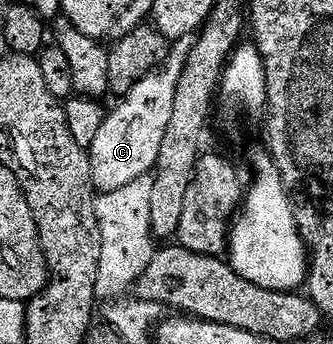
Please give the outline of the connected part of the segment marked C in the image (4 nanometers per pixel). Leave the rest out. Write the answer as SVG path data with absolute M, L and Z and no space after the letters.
M185 36L173 41L170 56L166 63L158 71L150 72L143 80L136 82L136 86L132 86L129 94L121 97L117 101L118 105L107 111L104 126L100 126L96 142L92 142L92 146L88 150L94 187L99 193L121 190L123 186L128 186L128 182L136 182L136 178L144 178L153 173L156 162L160 158L160 146L164 143L164 134L168 131L168 122L172 119L172 108L176 102L176 90L182 81L190 51L194 48L194 41L194 36Z

